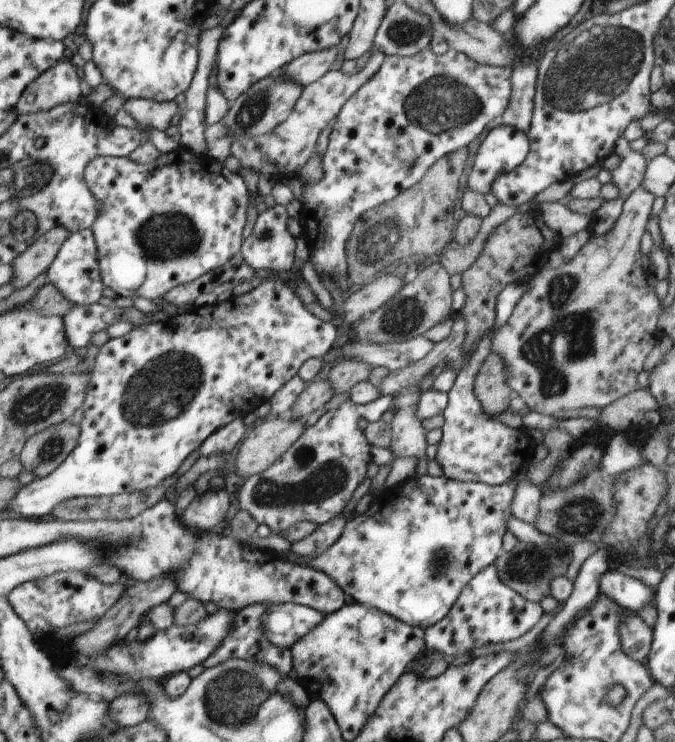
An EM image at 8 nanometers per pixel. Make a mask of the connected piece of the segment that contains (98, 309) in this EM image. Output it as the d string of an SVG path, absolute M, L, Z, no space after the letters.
M100 304L74 307L63 316L66 325L68 342L72 348L84 351L90 338L120 321L120 307L103 307Z

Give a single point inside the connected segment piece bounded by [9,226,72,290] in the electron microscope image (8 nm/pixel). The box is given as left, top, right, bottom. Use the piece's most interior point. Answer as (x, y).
(36, 259)

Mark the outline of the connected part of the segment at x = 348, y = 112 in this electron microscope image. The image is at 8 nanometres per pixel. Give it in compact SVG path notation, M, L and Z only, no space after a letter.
M428 46L424 50L418 52L414 56L399 57L385 55L378 72L358 90L354 92L346 104L342 105L338 116L335 118L336 126L329 134L328 148L324 152L322 157L322 166L324 170L324 178L320 182L308 183L302 181L302 210L300 216L298 216L299 223L303 229L303 237L309 242L310 248L310 260L314 265L314 270L321 276L323 274L329 276L330 280L334 282L341 292L351 292L356 286L353 282L348 280L348 262L346 256L346 244L352 236L354 225L361 220L361 216L370 209L374 209L378 205L388 203L395 196L398 196L400 192L406 191L407 188L412 188L416 183L422 180L422 177L426 174L426 171L439 159L450 152L467 148L470 142L474 142L496 118L500 118L506 108L508 108L509 100L511 99L512 92L512 66L490 66L490 64L480 64L480 62L474 62L472 58L468 58L466 54L458 51L448 49L448 52L437 55L432 52L432 49Z

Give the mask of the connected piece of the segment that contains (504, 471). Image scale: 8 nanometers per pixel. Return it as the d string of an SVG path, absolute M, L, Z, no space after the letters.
M529 281L510 284L501 291L496 302L496 319L491 329L484 332L478 341L478 346L468 364L460 370L452 388L448 392L448 404L444 409L443 435L439 441L436 462L440 465L445 477L460 482L486 483L501 485L513 479L522 469L528 468L535 456L536 440L530 436L528 429L511 428L502 423L498 417L490 418L484 414L480 401L473 393L475 376L482 362L490 355L492 347L492 332L494 328L504 326L513 313L517 302L525 292Z

